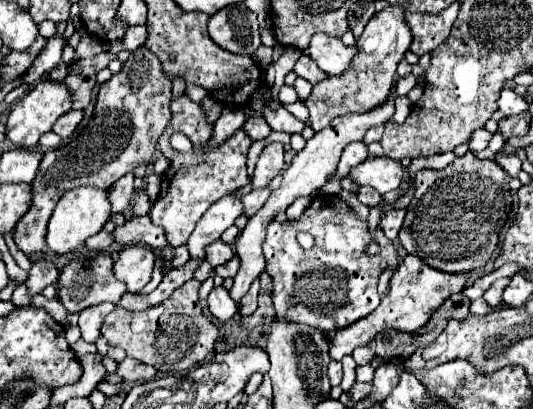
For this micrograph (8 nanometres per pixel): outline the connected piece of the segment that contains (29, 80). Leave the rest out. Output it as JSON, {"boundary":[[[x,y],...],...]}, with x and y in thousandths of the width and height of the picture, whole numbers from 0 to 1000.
{"boundary":[[[124,51],[105,59],[109,83],[90,98],[90,108],[83,112],[83,122],[68,137],[68,147],[64,147],[64,156],[56,161],[56,171],[45,181],[45,200],[49,200],[49,205],[71,205],[94,171],[101,171],[101,166],[116,152],[116,147],[113,147],[113,137],[116,137],[116,112],[120,112],[116,83],[120,83],[124,66]]]}

